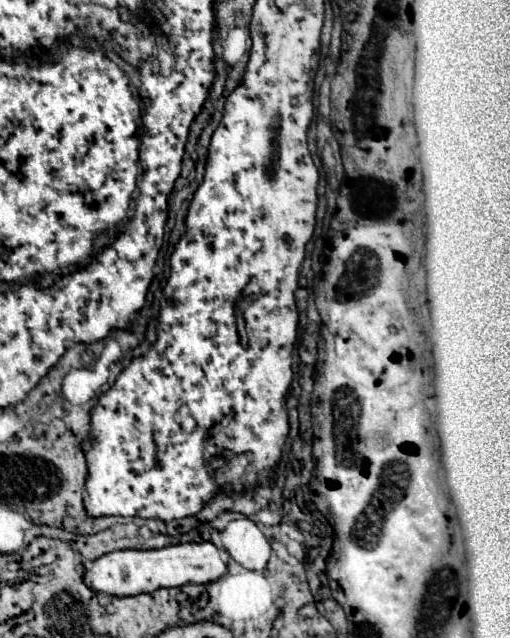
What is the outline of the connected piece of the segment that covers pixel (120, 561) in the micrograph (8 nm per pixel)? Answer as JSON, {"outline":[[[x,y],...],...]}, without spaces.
{"outline":[[[177,544],[167,546],[161,550],[115,550],[109,554],[103,554],[101,558],[93,560],[83,574],[83,582],[93,592],[103,592],[109,596],[137,596],[143,592],[155,592],[159,588],[171,588],[171,586],[185,586],[189,582],[193,584],[209,584],[217,580],[227,570],[223,552],[211,544]]]}

